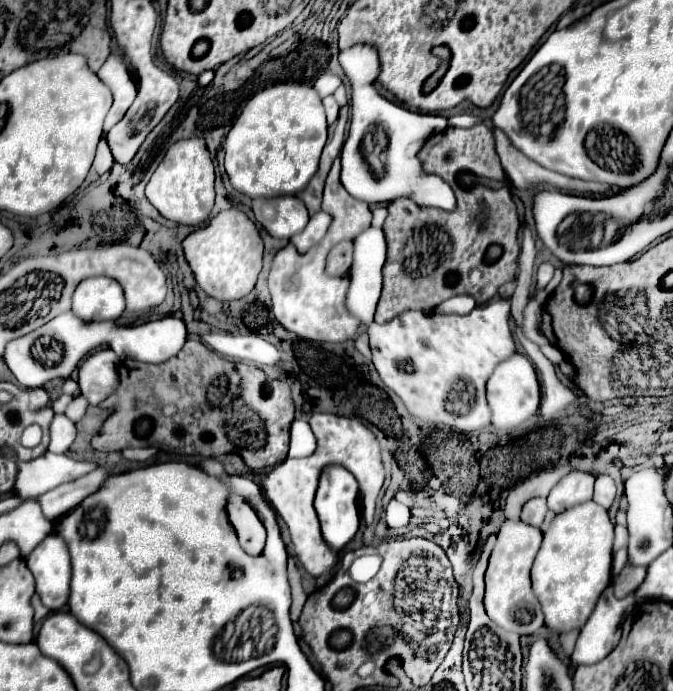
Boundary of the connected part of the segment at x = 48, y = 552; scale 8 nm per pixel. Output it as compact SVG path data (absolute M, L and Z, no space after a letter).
M49 534L27 558L37 580L37 594L49 610L61 610L69 600L71 556L61 534Z

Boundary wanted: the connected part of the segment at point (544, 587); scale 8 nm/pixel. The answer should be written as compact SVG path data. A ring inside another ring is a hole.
M589 500L557 514L543 534L543 544L533 562L531 580L539 600L545 626L559 634L581 630L593 614L599 596L611 584L613 566L613 524L603 506Z

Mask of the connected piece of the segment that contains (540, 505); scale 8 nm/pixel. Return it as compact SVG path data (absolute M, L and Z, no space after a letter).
M533 498L527 502L527 506L521 512L521 520L525 524L531 524L535 528L539 528L543 524L543 518L547 514L547 502L545 498Z

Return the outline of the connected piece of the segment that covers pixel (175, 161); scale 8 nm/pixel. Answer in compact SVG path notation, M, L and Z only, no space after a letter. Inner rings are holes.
M189 138L189 140L175 142L167 150L159 168L151 176L145 194L147 194L147 200L159 210L159 214L163 218L167 218L175 224L201 226L203 222L207 222L207 218L213 210L213 200L215 200L213 182L215 182L215 172L213 172L213 162L211 162L209 150L205 146L205 140Z

